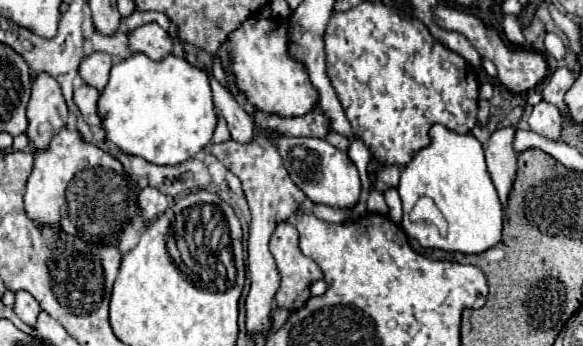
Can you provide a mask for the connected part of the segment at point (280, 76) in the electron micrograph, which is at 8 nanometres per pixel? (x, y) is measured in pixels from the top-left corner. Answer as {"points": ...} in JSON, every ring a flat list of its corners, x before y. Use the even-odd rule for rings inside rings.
{"points":[[250,17,242,21,238,29,228,33,228,37,220,43,216,57,220,59,222,69,234,77,236,87,254,107,282,117,300,117,318,107,318,95,308,83,308,75,304,75,304,67,288,59,288,47,284,47,284,43,288,43,284,23,284,19]]}

